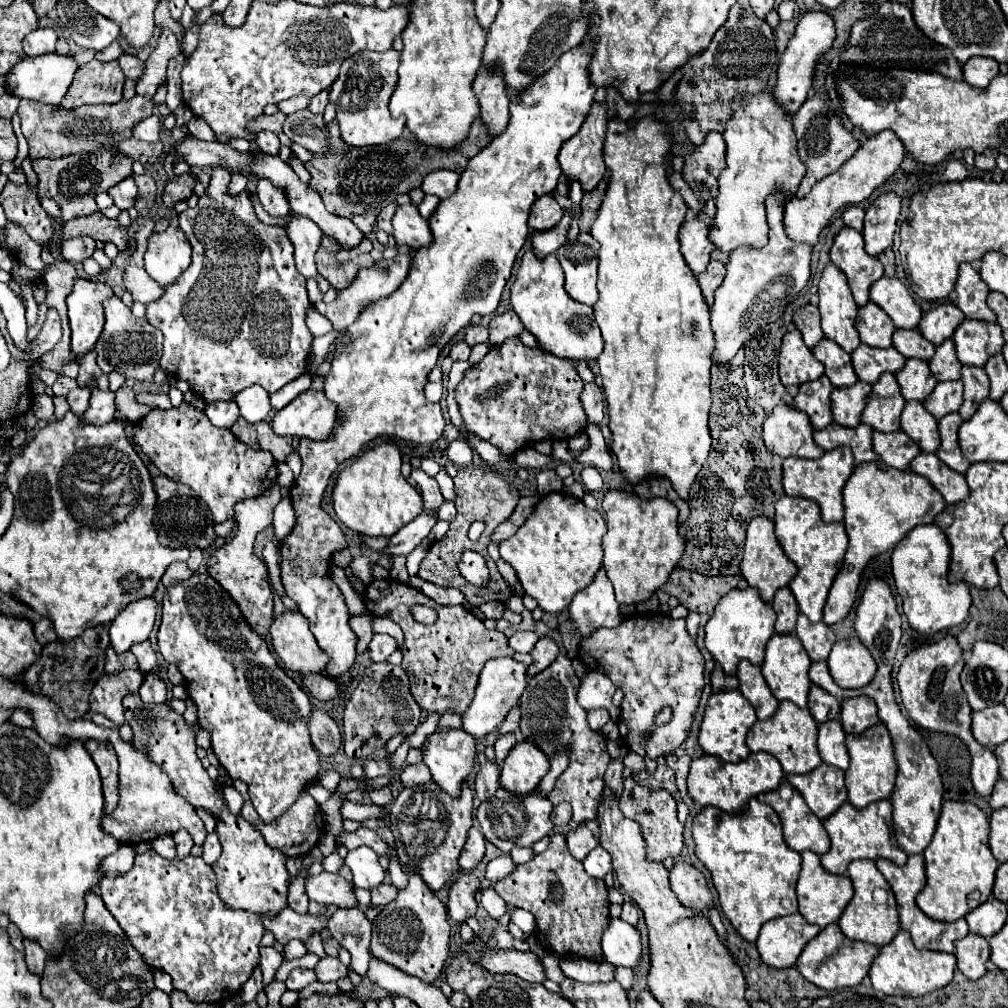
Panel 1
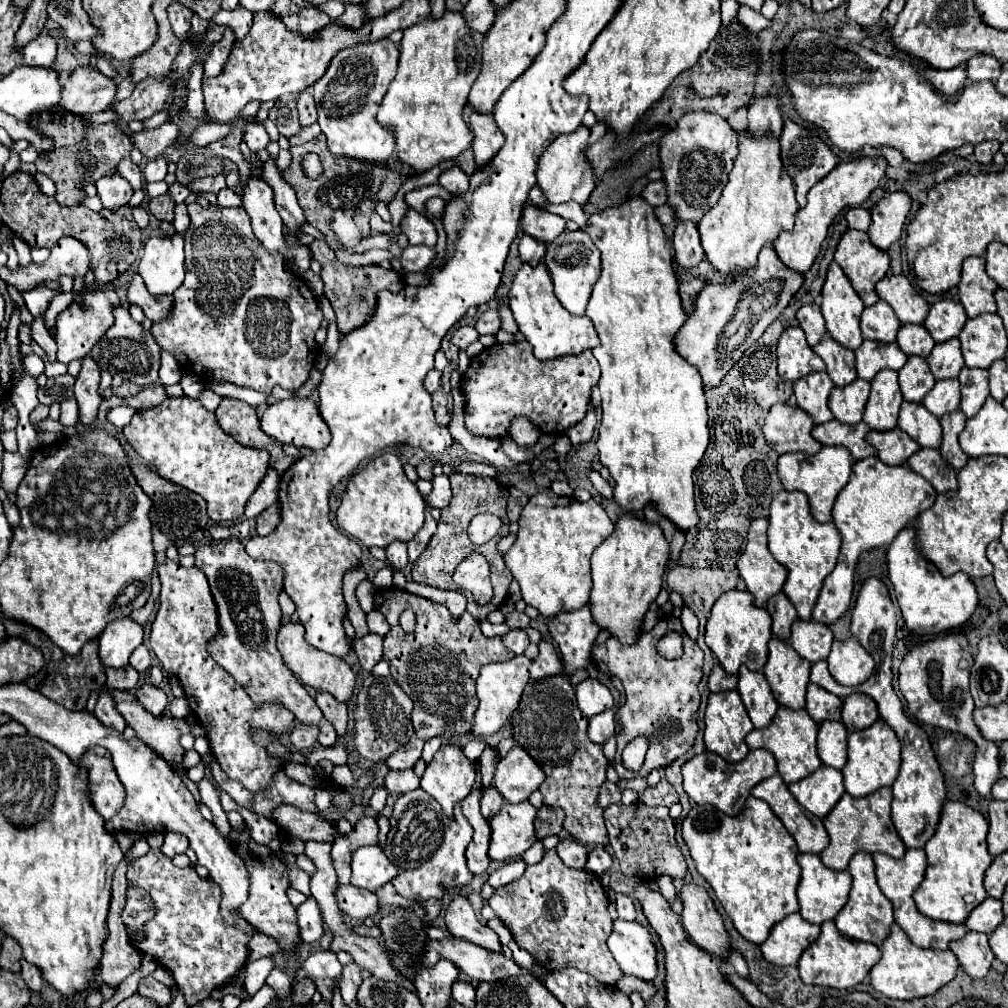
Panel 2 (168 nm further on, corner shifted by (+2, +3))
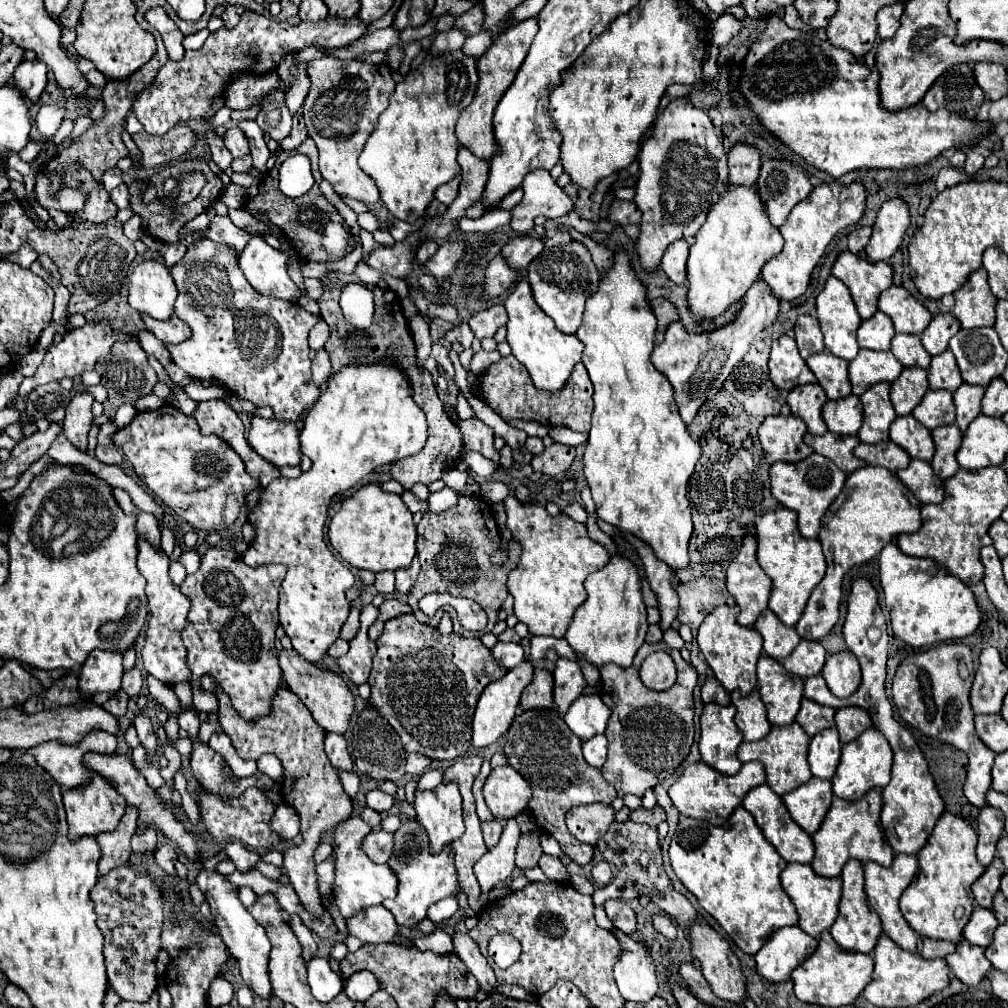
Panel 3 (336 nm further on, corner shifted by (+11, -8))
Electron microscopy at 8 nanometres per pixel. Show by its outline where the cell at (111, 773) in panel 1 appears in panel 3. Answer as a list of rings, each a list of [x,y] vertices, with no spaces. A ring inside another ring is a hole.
[[[93,775],[93,781],[85,787],[77,787],[77,789],[69,789],[63,793],[63,803],[65,803],[65,811],[67,811],[67,823],[69,823],[69,839],[81,839],[81,837],[95,837],[99,833],[105,831],[113,831],[123,813],[125,813],[125,797],[121,793],[115,791],[115,787],[111,783],[107,783],[101,775]]]

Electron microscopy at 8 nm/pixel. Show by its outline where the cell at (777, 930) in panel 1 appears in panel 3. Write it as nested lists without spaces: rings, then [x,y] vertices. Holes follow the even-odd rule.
[[[783,927],[755,955],[757,971],[771,983],[787,981],[791,971],[817,949],[817,939],[799,927]]]

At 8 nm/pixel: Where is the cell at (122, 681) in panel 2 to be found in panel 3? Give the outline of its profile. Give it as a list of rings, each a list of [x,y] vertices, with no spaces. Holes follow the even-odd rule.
[[[119,691],[113,699],[105,701],[101,707],[103,707],[105,711],[109,711],[113,717],[121,719],[121,717],[127,713],[127,701],[129,701],[129,697],[127,697],[123,691]]]

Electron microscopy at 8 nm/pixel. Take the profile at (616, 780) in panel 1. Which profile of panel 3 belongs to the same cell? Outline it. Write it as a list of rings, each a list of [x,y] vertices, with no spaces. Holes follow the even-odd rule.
[[[603,803],[581,805],[569,811],[567,827],[569,831],[573,831],[573,835],[577,835],[577,839],[595,847],[597,841],[607,833],[613,819],[615,819],[613,807],[605,807]]]

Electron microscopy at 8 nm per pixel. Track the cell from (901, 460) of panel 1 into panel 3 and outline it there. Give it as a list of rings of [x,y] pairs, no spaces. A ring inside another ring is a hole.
[[[883,441],[879,445],[867,445],[867,443],[859,443],[855,447],[855,455],[863,461],[867,461],[869,465],[881,465],[889,471],[899,471],[903,467],[909,465],[911,457],[893,441]]]

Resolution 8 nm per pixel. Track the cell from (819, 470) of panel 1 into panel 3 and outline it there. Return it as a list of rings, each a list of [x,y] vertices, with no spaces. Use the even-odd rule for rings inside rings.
[[[819,453],[809,455],[801,463],[775,463],[771,465],[771,493],[773,497],[787,509],[793,509],[797,513],[797,525],[803,537],[815,539],[819,533],[819,521],[827,507],[833,503],[833,499],[841,493],[843,483],[847,475],[835,467],[831,459],[825,459]]]

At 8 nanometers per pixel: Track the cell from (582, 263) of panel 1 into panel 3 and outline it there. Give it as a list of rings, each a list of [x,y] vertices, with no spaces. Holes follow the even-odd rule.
[[[567,241],[557,247],[545,249],[527,267],[527,281],[531,285],[535,303],[555,321],[557,329],[565,335],[577,333],[585,309],[585,301],[597,291],[601,275],[591,261],[591,253],[579,241]]]

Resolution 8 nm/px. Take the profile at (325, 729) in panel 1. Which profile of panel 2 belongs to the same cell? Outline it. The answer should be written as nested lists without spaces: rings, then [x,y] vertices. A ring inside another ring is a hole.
[[[240,540],[200,546],[194,558],[196,566],[206,574],[210,582],[210,590],[214,592],[222,624],[220,636],[216,636],[216,640],[210,644],[212,658],[246,686],[246,692],[250,692],[250,698],[254,702],[278,700],[282,706],[294,712],[296,720],[318,726],[318,742],[324,748],[334,746],[338,736],[334,726],[324,720],[322,710],[316,706],[316,700],[294,678],[276,648],[276,632],[280,628],[282,616],[282,610],[278,606],[278,594],[282,590],[282,570],[278,568],[278,564],[250,558]]]

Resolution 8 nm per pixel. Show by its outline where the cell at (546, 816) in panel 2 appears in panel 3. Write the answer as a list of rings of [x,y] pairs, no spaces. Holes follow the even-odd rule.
[[[537,831],[521,835],[521,841],[519,841],[519,847],[517,847],[515,865],[521,871],[531,869],[531,867],[537,865],[537,861],[539,861],[541,855],[543,855],[543,851],[541,851],[541,845],[539,845],[539,839],[537,839]]]

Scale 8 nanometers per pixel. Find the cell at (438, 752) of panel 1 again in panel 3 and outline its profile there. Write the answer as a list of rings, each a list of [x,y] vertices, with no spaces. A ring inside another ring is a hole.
[[[441,783],[431,791],[417,793],[415,811],[433,853],[439,853],[443,847],[457,841],[465,831],[461,819],[461,795],[455,783]]]

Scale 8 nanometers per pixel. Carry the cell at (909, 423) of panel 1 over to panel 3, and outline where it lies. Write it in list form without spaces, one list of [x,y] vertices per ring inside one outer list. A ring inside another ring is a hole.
[[[913,415],[897,417],[891,425],[891,441],[903,447],[913,459],[931,461],[935,453],[935,445],[931,439],[931,431],[917,423]]]

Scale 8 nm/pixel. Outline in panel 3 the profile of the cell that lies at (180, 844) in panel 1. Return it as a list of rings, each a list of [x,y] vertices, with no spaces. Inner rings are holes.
[[[168,844],[161,845],[157,851],[155,851],[155,861],[161,865],[161,869],[167,873],[167,875],[175,875],[175,861],[178,859],[178,853],[175,849]]]

